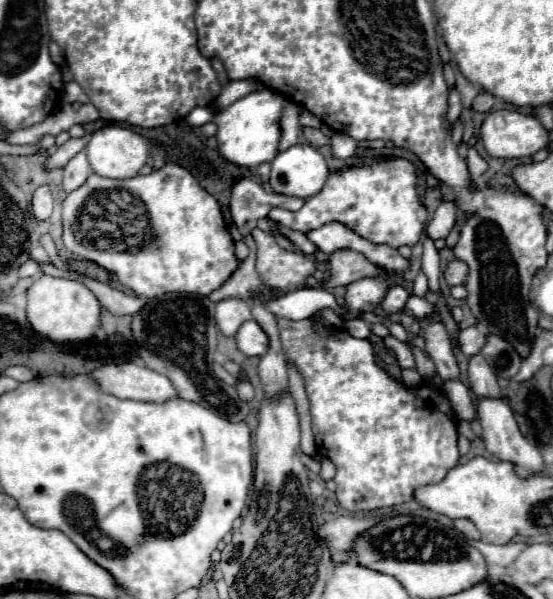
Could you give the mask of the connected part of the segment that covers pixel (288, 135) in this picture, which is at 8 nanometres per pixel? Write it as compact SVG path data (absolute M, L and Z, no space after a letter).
M288 103L284 107L284 113L282 113L282 119L280 119L280 125L282 125L282 139L280 139L280 151L286 151L288 147L296 145L300 141L300 123L298 123L298 113L300 113L300 107L296 103Z

